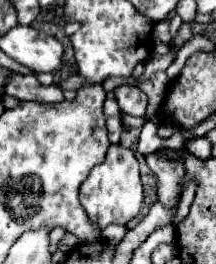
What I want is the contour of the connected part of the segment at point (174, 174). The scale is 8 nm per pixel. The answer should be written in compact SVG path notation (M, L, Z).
M158 152L148 154L146 162L158 176L158 200L166 206L174 206L180 196L180 178L184 174L182 164L176 160L166 160Z

